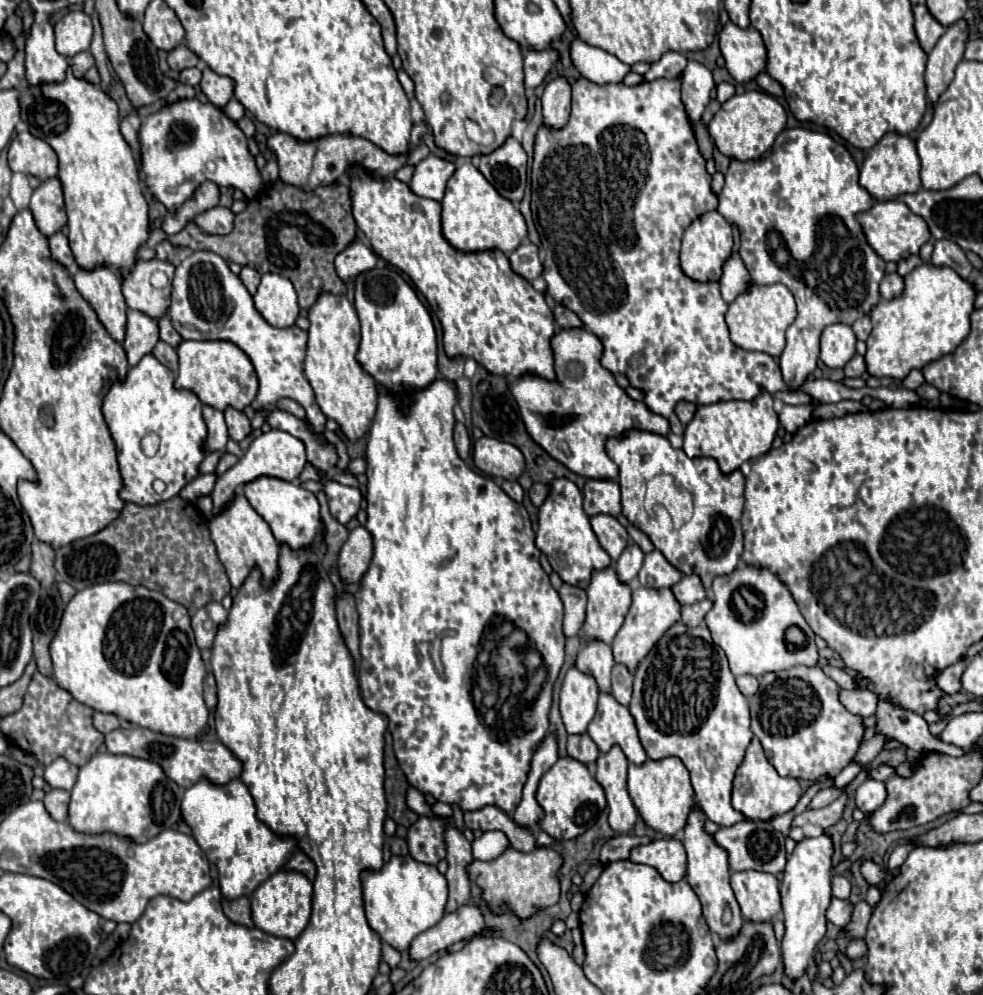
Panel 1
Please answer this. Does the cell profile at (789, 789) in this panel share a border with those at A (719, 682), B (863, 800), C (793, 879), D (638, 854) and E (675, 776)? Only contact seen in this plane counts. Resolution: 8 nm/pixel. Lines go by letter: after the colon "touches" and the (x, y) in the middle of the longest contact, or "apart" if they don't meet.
A: touches (734, 779)
B: apart
C: apart
D: apart
E: apart

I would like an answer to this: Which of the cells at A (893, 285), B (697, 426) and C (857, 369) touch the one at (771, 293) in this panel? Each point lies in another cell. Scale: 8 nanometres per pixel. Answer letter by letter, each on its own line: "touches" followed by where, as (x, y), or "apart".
A: apart
B: apart
C: apart

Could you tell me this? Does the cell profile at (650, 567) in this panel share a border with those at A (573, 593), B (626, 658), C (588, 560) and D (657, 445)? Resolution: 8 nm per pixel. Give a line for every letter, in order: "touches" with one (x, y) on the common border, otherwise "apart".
A: apart
B: touches (652, 588)
C: apart
D: touches (669, 562)

